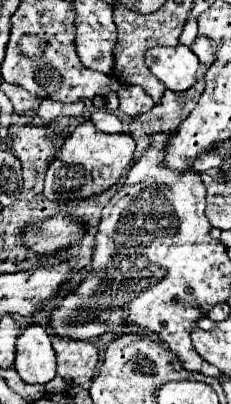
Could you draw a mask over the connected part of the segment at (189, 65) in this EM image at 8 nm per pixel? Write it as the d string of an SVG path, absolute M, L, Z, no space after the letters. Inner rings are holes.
M185 45L153 47L145 55L145 63L151 73L171 91L185 91L195 85L199 59Z

